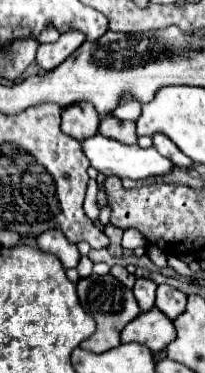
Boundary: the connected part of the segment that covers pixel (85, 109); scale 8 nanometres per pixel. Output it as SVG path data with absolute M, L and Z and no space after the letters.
M77 103L71 107L63 109L63 123L61 123L61 131L77 141L89 139L91 135L97 133L99 129L99 113L93 109L91 103Z

